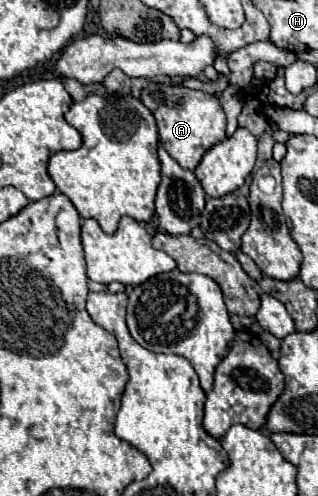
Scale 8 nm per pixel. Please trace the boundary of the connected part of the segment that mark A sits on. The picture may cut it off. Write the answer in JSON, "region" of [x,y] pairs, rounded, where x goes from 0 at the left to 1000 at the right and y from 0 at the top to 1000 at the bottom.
{"region":[[[472,163],[440,192],[440,204],[478,224],[497,248],[497,272],[516,300],[541,321],[560,325],[572,341],[610,345],[642,308],[679,288],[711,280],[711,228],[679,192],[654,192],[635,183],[604,183],[572,171],[522,171]]]}

